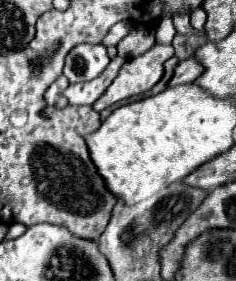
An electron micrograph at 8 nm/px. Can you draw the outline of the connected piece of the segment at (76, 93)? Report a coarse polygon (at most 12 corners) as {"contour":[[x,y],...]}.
{"contour":[[116,56],[92,82],[70,84],[70,104],[94,104],[118,76],[126,58]]}

